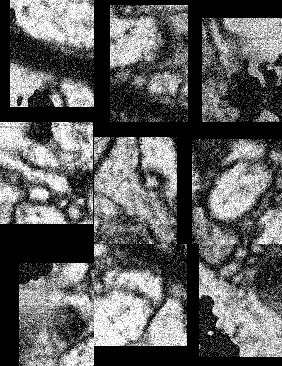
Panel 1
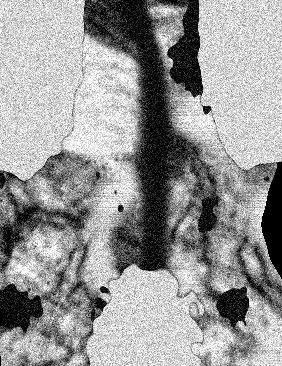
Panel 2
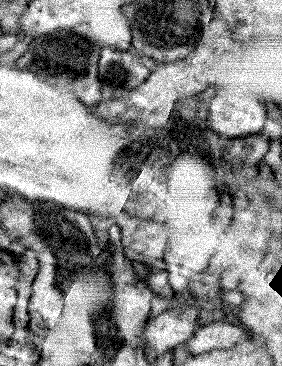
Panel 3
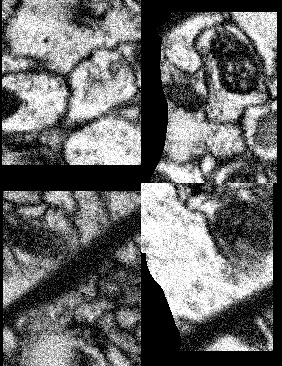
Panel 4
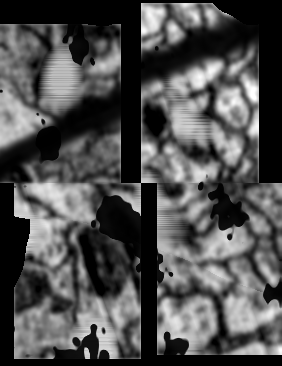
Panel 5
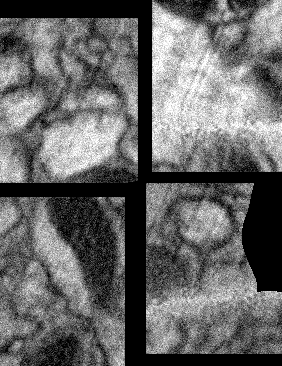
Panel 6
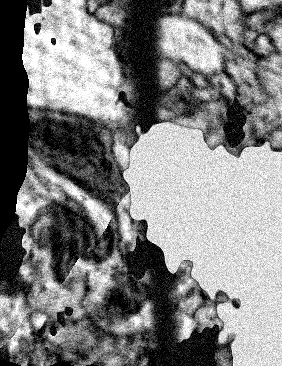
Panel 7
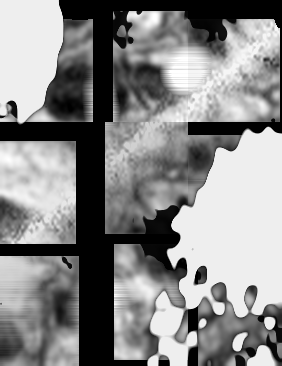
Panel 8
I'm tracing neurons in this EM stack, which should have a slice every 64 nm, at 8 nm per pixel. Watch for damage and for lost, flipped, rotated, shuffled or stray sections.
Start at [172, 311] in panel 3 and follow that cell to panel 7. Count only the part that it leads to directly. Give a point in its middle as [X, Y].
[137, 299]

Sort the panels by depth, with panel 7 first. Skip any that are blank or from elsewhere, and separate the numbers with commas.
7, 4, 5, 8, 1, 6, 2, 3

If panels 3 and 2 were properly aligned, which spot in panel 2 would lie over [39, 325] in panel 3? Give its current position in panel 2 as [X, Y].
[87, 288]

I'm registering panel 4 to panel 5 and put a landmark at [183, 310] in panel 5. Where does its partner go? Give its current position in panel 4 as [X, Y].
[40, 88]

